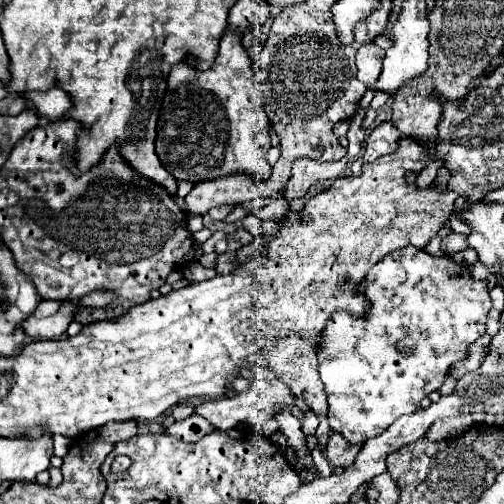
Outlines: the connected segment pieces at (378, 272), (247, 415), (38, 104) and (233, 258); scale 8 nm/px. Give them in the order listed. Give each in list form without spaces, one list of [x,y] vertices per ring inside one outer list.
[[[411,245],[385,255],[377,265],[373,265],[371,271],[367,273],[367,279],[363,279],[363,283],[361,283],[361,291],[365,291],[365,295],[371,301],[367,319],[355,319],[345,311],[335,313],[325,327],[325,337],[323,337],[321,351],[319,351],[319,373],[321,373],[321,381],[325,383],[325,393],[327,393],[327,401],[329,401],[329,413],[327,413],[329,425],[333,431],[341,433],[351,443],[365,443],[367,439],[381,435],[401,415],[415,413],[419,409],[421,399],[425,399],[431,391],[437,391],[443,385],[449,369],[469,355],[471,343],[475,343],[479,337],[485,335],[485,331],[487,331],[485,323],[487,323],[487,317],[491,311],[491,297],[489,297],[487,281],[475,281],[471,277],[471,273],[467,269],[459,269],[459,265],[451,257],[433,257],[433,255],[425,253],[423,249],[415,249]]]
[[[255,365],[251,375],[251,387],[245,393],[237,393],[235,397],[221,397],[215,401],[205,401],[195,407],[195,413],[205,417],[217,429],[233,429],[241,423],[249,423],[253,427],[261,427],[267,419],[271,419],[279,409],[289,409],[293,405],[293,395],[285,383],[279,381],[275,371]]]
[[[51,87],[47,91],[31,91],[31,99],[27,101],[33,101],[33,107],[47,121],[63,119],[73,107],[73,99],[59,87]]]
[[[225,253],[225,255],[219,255],[217,257],[217,265],[215,265],[217,273],[231,273],[239,267],[239,261],[237,261],[237,255],[235,253]]]

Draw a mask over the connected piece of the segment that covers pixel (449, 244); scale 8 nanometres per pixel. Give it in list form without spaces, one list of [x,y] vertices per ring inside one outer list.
[[[451,231],[447,237],[443,237],[443,249],[445,249],[445,253],[449,253],[449,255],[467,249],[467,239],[465,239],[465,235]]]

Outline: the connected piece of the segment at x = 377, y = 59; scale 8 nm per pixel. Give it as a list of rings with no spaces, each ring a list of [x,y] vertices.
[[[367,43],[357,51],[357,79],[365,83],[369,89],[375,87],[375,81],[381,75],[383,55],[385,51],[375,43]]]

